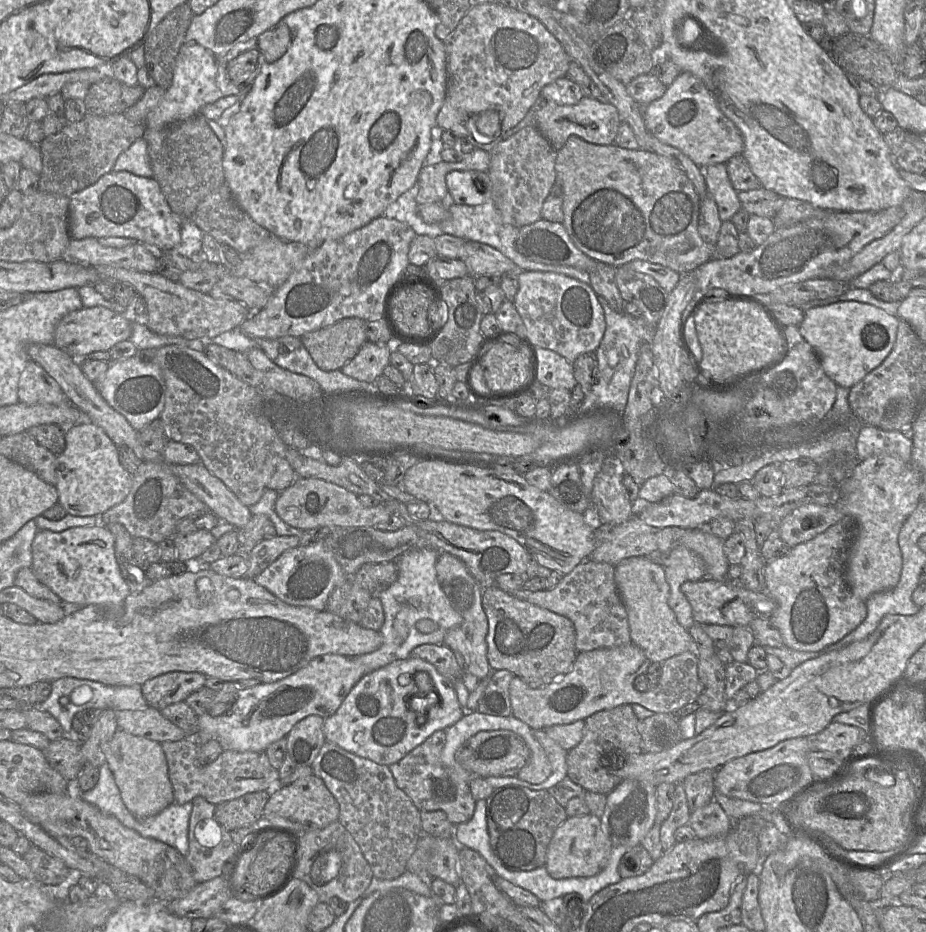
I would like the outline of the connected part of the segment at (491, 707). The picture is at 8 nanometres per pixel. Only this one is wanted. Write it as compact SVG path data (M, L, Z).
M495 670L479 699L477 712L493 716L512 715L509 686L514 676L508 670Z

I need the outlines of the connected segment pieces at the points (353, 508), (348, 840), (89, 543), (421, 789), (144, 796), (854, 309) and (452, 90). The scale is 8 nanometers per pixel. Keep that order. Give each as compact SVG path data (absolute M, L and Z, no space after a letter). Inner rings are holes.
M298 477L286 489L279 492L274 510L286 524L301 530L318 527L330 529L353 526L374 527L377 523L388 519L392 512L381 503L366 507L351 491L320 478Z
M339 821L299 835L298 866L294 878L314 889L320 902L328 903L331 898L337 897L351 903L365 893L373 877L359 845Z
M103 524L77 526L62 532L39 530L32 544L32 566L36 577L55 594L66 606L87 606L94 604L110 617L120 617L124 613L126 597L130 589L126 583L115 557L115 538Z
M438 730L400 761L388 767L398 788L406 793L419 811L443 811L451 823L458 825L472 818L476 800L470 791L470 779L443 765L441 753L445 742L445 730Z
M118 729L106 745L104 756L125 806L136 818L156 815L173 803L173 787L161 743Z
M835 302L805 311L798 328L813 347L829 378L837 386L851 388L877 368L891 352L897 335L899 318L867 303Z
M499 3L472 4L444 44L447 90L437 126L466 137L476 149L487 152L505 140L505 133L525 117L545 85L566 76L571 61L561 43L537 18ZM488 109L499 113L501 128L490 143L481 144L471 134L469 119Z

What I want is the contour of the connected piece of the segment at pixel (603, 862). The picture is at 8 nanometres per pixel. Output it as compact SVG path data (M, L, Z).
M589 813L567 817L555 830L548 846L545 867L556 880L576 877L592 877L608 864L612 843L604 833L600 817Z

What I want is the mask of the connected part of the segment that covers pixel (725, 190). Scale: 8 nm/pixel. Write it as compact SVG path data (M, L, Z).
M724 163L704 168L708 193L713 197L722 222L731 221L732 217L742 209L738 192L732 186Z

